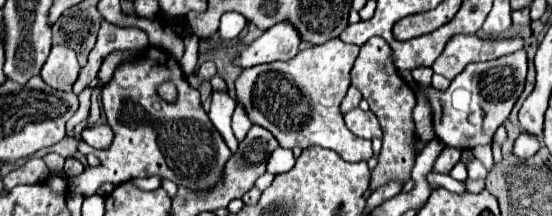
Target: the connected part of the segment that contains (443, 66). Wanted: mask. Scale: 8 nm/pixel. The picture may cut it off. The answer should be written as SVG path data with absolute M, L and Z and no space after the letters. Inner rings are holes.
M456 35L448 41L444 53L432 65L434 73L454 79L472 61L490 61L514 53L524 47L522 37L508 39L480 39L478 35Z

